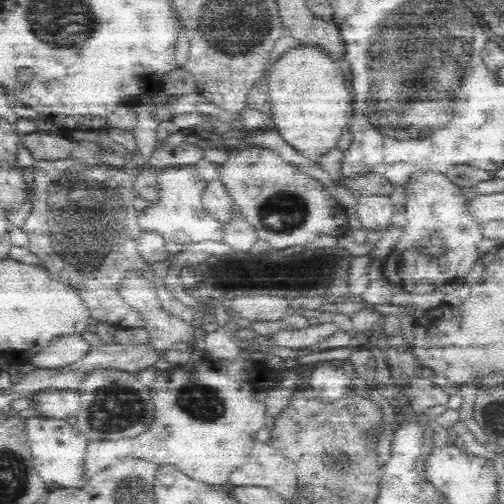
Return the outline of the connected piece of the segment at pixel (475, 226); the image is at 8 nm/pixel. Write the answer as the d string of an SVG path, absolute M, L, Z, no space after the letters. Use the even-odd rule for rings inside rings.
M420 174L405 188L408 197L404 215L405 225L396 248L382 261L384 278L388 280L394 294L409 292L426 294L436 292L454 281L465 280L474 263L482 258L478 244L485 239L484 222L473 214L473 201L444 174ZM433 241L442 241L444 252L432 253Z

